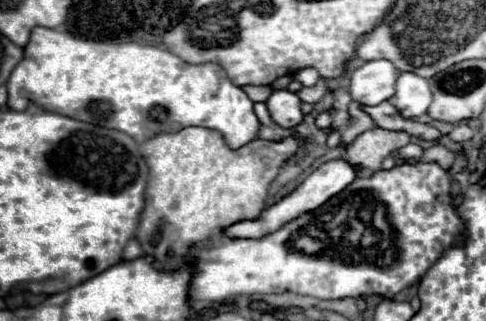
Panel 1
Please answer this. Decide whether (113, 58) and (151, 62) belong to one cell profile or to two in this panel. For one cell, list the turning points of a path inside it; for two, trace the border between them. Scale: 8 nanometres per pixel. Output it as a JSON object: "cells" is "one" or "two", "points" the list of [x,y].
{"cells":"one","points":[[132,61]]}

